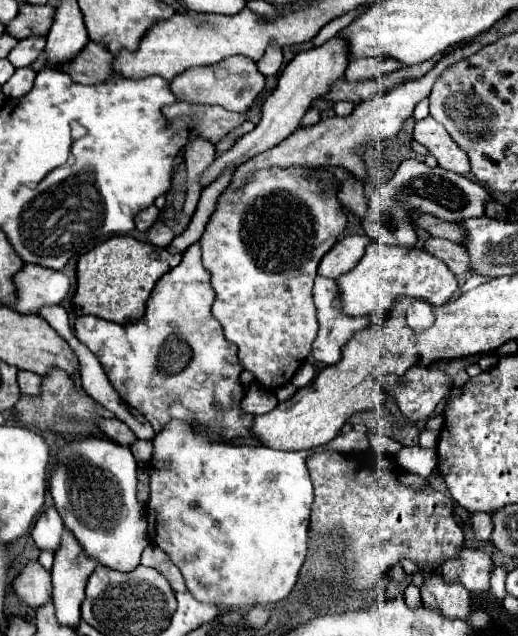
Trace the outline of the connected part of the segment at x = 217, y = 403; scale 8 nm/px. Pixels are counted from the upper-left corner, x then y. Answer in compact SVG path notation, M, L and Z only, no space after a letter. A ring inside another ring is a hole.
M192 244L184 252L182 262L158 280L158 284L154 286L146 302L146 314L140 320L116 324L116 322L102 320L98 316L78 316L74 324L74 332L78 340L84 346L88 346L90 352L98 358L110 384L120 394L120 398L134 410L142 412L142 416L146 416L146 420L152 424L154 430L160 432L166 426L166 422L170 422L172 418L186 420L192 426L220 422L222 436L226 440L232 440L232 438L250 434L254 416L244 414L240 408L240 400L244 398L244 386L240 382L240 374L244 368L240 366L236 346L224 338L220 322L212 316L212 302L214 302L214 290L210 286L210 274L202 266L200 244ZM176 342L184 346L190 356L188 364L178 372L174 372L174 366L170 370L168 366L164 368L160 364L160 354L166 352L166 346Z

